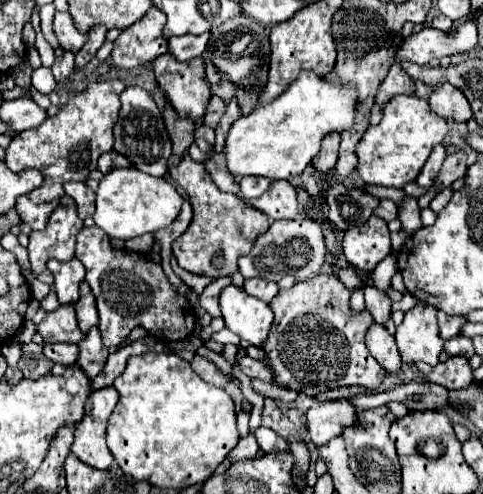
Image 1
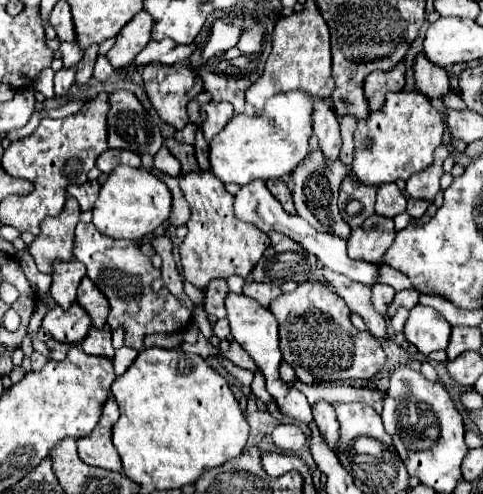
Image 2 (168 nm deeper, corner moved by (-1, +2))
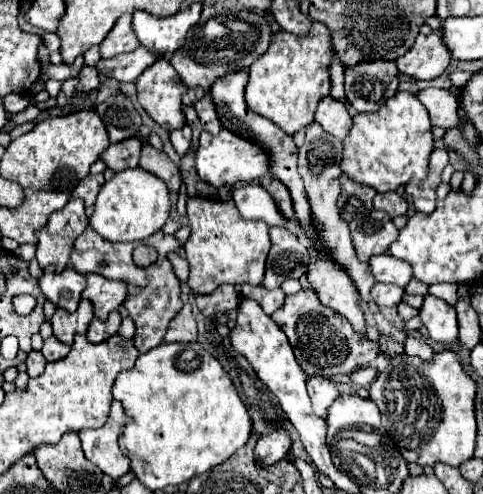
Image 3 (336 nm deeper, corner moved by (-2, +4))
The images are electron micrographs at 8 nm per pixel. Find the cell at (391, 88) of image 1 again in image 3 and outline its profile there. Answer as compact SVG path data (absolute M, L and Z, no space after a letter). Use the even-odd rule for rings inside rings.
M368 61L346 69L346 97L356 113L378 111L398 89L394 61Z

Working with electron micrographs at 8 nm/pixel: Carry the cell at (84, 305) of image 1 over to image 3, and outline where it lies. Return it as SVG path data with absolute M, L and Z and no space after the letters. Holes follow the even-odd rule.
M88 275L88 285L82 291L82 297L94 305L94 315L104 321L108 313L116 311L126 295L126 283L110 281L100 275Z

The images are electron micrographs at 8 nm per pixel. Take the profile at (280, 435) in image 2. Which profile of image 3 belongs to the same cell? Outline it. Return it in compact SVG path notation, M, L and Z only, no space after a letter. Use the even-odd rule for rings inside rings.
M276 429L268 435L262 435L256 445L256 463L260 465L272 465L288 455L292 447L290 433L286 429Z

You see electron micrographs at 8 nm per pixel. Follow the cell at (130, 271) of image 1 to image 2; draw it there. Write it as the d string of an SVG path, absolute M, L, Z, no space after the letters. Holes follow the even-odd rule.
M79 223L77 231L75 231L73 255L75 255L77 261L81 261L87 267L87 277L107 295L109 305L111 305L107 323L111 325L111 329L117 329L119 325L125 327L125 345L127 347L133 347L135 351L143 351L145 349L143 347L143 337L145 335L151 335L151 333L179 333L179 331L185 331L189 327L191 311L185 305L181 305L165 287L161 287L159 291L153 289L151 283L157 277L161 277L161 271L153 267L153 263L147 255L143 255L139 241L111 239L111 237L105 237L103 233L99 233L93 223Z

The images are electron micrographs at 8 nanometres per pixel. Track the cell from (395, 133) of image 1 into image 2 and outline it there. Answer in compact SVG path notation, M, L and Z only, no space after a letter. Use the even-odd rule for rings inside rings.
M405 89L387 93L387 101L379 111L373 111L363 121L357 121L351 171L361 183L375 187L395 183L397 179L407 181L411 175L431 165L433 151L443 143L443 133L445 121L425 95Z

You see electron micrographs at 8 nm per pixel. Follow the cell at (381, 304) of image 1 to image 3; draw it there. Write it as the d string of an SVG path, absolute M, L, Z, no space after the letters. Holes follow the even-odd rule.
M376 283L372 287L372 299L380 307L394 307L396 303L400 303L402 295L404 295L404 289L396 287L396 285L388 285L388 283L380 285L380 283Z

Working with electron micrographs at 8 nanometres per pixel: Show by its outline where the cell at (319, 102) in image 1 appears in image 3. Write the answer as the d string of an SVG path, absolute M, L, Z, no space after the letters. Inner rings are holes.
M222 129L218 135L208 135L206 131L202 131L200 147L196 151L196 169L200 179L214 187L232 187L236 181L252 183L270 173L270 153L264 147L260 147L260 143L240 137L228 129Z

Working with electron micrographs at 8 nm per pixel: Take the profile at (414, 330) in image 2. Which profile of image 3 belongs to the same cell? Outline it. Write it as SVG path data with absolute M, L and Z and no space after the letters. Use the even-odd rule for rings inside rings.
M428 293L420 307L420 319L422 319L422 325L428 329L428 335L432 341L442 345L450 345L452 341L456 341L458 337L456 311L446 301Z

